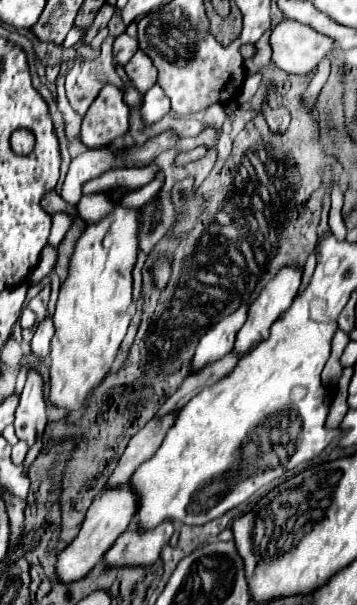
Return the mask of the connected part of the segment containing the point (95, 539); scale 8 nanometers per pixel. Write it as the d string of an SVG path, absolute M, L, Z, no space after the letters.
M129 487L103 491L91 503L91 509L87 511L87 517L83 519L83 525L81 525L77 537L63 551L57 553L57 563L55 563L57 571L55 571L55 575L59 577L59 581L83 579L97 563L101 563L107 549L111 549L111 545L117 541L117 537L129 527L129 523L135 515L135 509L137 509L137 497L133 495L133 491Z

